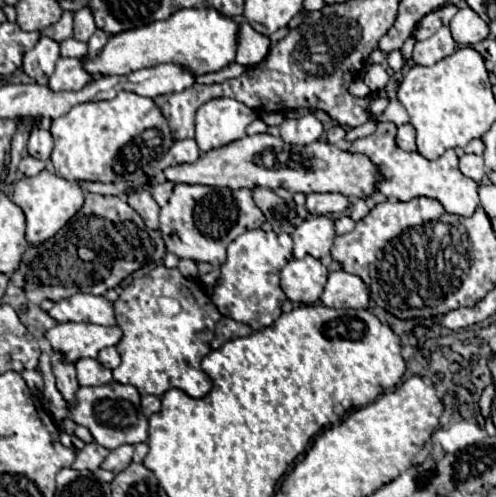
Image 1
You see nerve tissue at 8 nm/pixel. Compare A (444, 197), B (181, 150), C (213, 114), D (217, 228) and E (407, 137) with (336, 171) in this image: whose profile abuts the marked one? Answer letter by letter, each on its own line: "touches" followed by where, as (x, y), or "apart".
A: touches (370, 162)
B: touches (181, 164)
C: touches (225, 144)
D: touches (213, 187)
E: apart

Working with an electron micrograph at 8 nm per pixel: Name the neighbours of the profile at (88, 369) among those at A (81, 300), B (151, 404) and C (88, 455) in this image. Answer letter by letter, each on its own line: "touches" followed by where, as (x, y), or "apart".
A: apart
B: apart
C: apart

